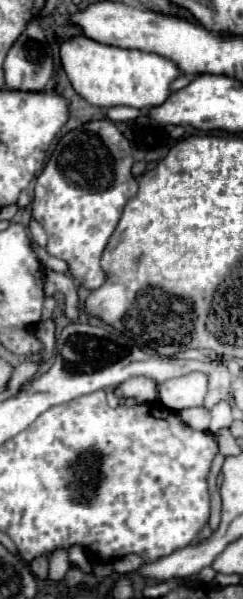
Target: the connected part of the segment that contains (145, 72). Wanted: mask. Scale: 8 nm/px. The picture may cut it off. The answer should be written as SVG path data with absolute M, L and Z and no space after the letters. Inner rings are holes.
M83 34L73 36L71 40L63 42L59 56L61 56L61 66L73 90L81 98L85 98L89 104L99 106L99 108L131 106L131 108L145 110L145 108L159 106L167 100L171 92L169 90L171 80L175 80L181 74L173 62L169 62L167 58L159 54L107 46Z

